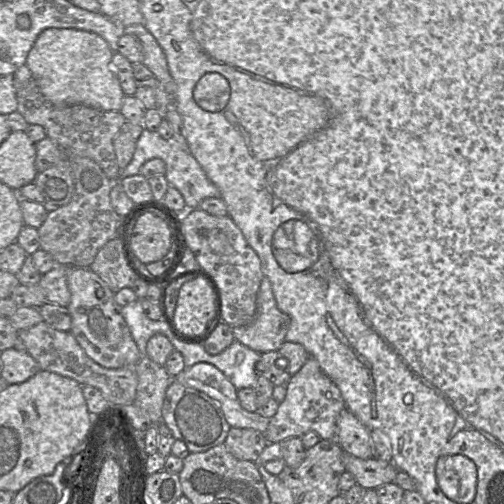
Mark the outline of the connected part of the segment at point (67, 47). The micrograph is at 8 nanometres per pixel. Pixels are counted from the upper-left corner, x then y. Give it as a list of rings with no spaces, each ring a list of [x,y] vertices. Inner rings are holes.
[[[48,28],[28,53],[26,65],[42,95],[56,106],[86,105],[101,111],[120,111],[125,94],[112,67],[114,52],[96,33],[72,28]]]

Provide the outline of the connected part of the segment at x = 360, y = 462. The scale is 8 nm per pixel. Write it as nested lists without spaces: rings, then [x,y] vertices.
[[[343,454],[346,471],[353,474],[357,484],[365,490],[377,489],[395,480],[397,468],[392,462],[384,462],[373,457],[360,459],[350,454]]]

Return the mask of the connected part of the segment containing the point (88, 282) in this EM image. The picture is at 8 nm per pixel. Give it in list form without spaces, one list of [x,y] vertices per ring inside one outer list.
[[[66,267],[66,280],[71,294],[67,309],[71,316],[70,332],[86,354],[108,369],[135,366],[141,354],[108,285],[89,268]]]

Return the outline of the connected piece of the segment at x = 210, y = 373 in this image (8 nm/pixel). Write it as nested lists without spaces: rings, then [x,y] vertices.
[[[205,362],[196,363],[186,367],[173,379],[202,391],[219,402],[225,419],[232,428],[255,429],[261,433],[266,431],[270,419],[258,412],[245,410],[238,399],[236,387],[214,365]]]

